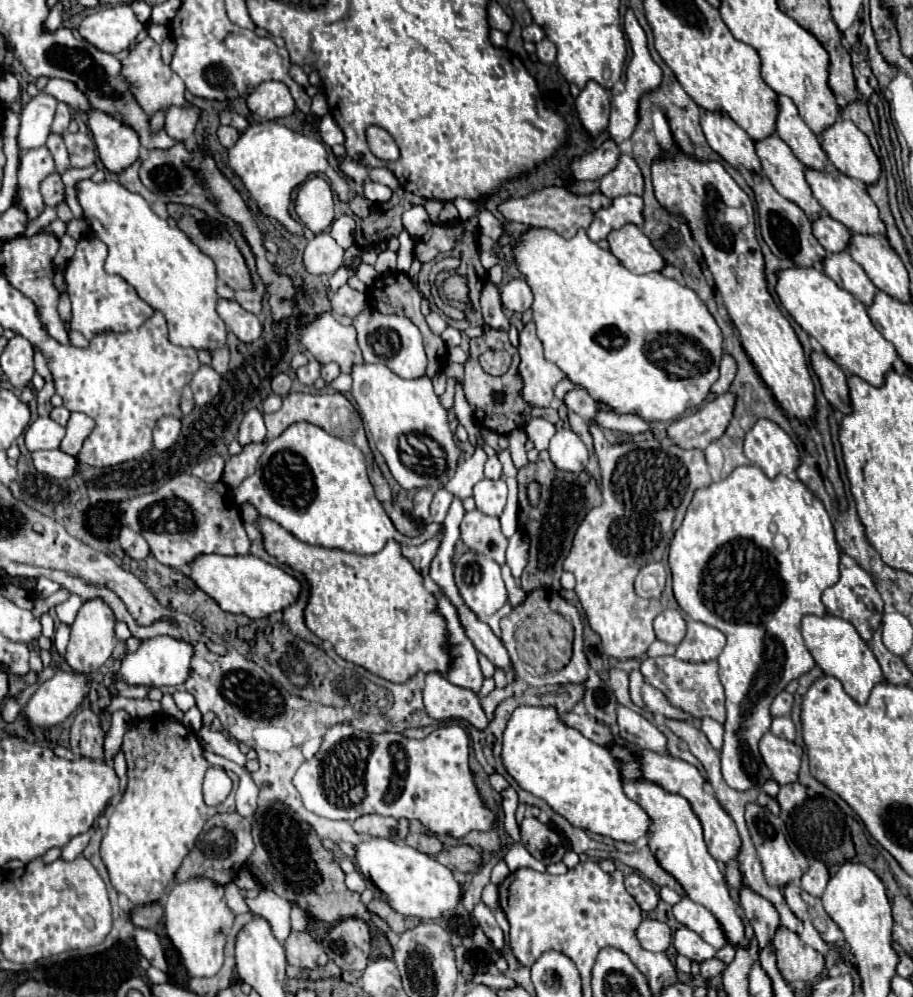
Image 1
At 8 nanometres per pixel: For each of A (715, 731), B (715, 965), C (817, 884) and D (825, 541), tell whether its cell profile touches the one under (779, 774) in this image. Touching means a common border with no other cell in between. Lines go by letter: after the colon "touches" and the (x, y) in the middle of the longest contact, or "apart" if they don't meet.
A: apart
B: apart
C: apart
D: touches (761, 755)

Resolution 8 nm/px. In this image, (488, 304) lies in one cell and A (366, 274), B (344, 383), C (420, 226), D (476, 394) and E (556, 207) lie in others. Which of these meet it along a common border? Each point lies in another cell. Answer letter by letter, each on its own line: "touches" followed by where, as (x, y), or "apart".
A: apart
B: apart
C: apart
D: touches (497, 329)
E: apart

